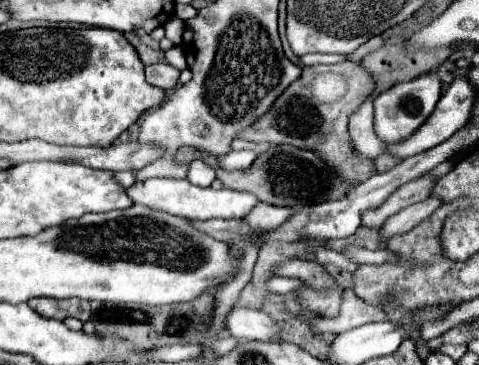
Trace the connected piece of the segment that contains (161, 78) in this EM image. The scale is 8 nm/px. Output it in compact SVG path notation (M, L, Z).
M154 63L146 67L146 81L158 89L172 89L178 83L180 71L168 63Z

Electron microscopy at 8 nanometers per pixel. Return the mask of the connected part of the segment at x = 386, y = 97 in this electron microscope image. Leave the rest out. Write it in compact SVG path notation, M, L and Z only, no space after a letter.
M428 71L418 75L412 81L398 83L388 91L384 91L382 95L378 95L374 99L374 131L378 139L382 139L384 143L396 143L412 135L414 129L418 129L426 121L426 117L434 111L440 99L440 93L442 93L440 77L434 71Z

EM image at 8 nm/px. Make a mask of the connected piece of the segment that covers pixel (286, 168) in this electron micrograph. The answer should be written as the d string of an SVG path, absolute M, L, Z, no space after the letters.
M282 145L282 147L276 147L276 149L264 151L262 155L258 155L258 159L248 169L240 169L240 171L224 171L218 165L220 157L202 153L194 147L182 147L176 153L176 161L182 163L182 165L190 165L194 159L208 161L216 169L216 175L224 183L226 189L254 193L260 201L270 203L270 205L278 205L278 207L316 205L316 203L322 203L322 201L328 201L328 199L340 199L352 189L350 181L340 177L338 171L332 165L328 165L318 153L298 149L298 147L290 147L290 145Z

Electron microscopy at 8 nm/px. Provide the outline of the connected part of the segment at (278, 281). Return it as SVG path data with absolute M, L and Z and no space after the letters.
M274 277L270 281L266 281L266 289L270 293L290 293L296 287L300 287L300 279L286 279L286 277Z

